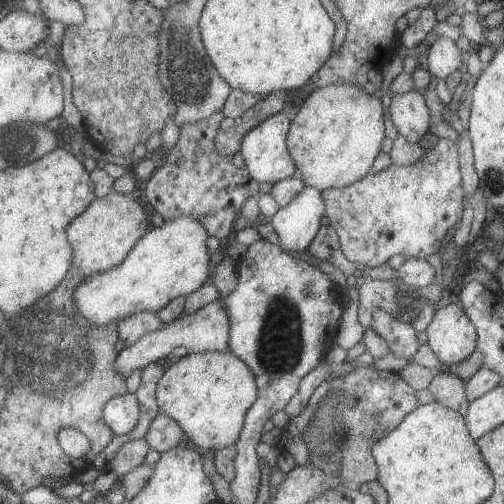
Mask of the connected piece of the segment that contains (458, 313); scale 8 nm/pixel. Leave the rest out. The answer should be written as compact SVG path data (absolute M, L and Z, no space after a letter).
M450 304L437 310L427 328L427 343L443 365L451 367L466 360L477 350L477 330L462 306Z

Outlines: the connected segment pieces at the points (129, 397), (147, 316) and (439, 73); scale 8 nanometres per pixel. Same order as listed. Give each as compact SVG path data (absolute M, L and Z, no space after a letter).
M134 393L115 396L104 407L107 423L116 435L129 433L139 422L142 406Z
M152 311L130 315L117 325L119 328L119 337L124 341L126 347L136 344L136 341L146 333L159 331L161 328L168 326L168 324Z
M439 35L426 51L423 61L435 81L445 80L447 76L460 68L462 64L460 56L462 56L462 51L456 43L448 37Z

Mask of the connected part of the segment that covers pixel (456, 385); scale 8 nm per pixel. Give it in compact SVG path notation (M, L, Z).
M450 371L436 372L429 390L436 402L466 416L469 400L466 394L466 381Z

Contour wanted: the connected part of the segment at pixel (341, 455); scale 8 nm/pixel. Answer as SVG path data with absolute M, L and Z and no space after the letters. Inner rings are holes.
M364 365L331 383L302 438L310 453L339 458L343 464L341 477L346 485L357 487L377 480L377 462L371 456L373 444L388 436L409 412L420 405L415 388L398 372L388 370L385 366Z

